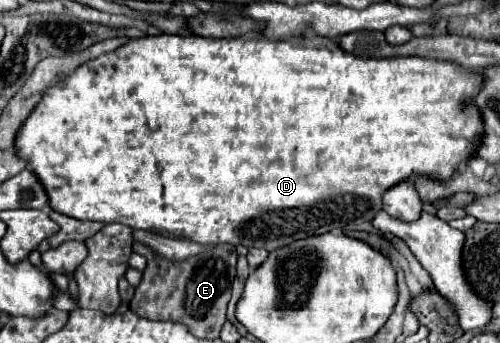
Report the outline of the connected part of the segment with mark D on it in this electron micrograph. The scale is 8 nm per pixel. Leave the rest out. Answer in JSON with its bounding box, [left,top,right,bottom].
[16,33,482,249]

